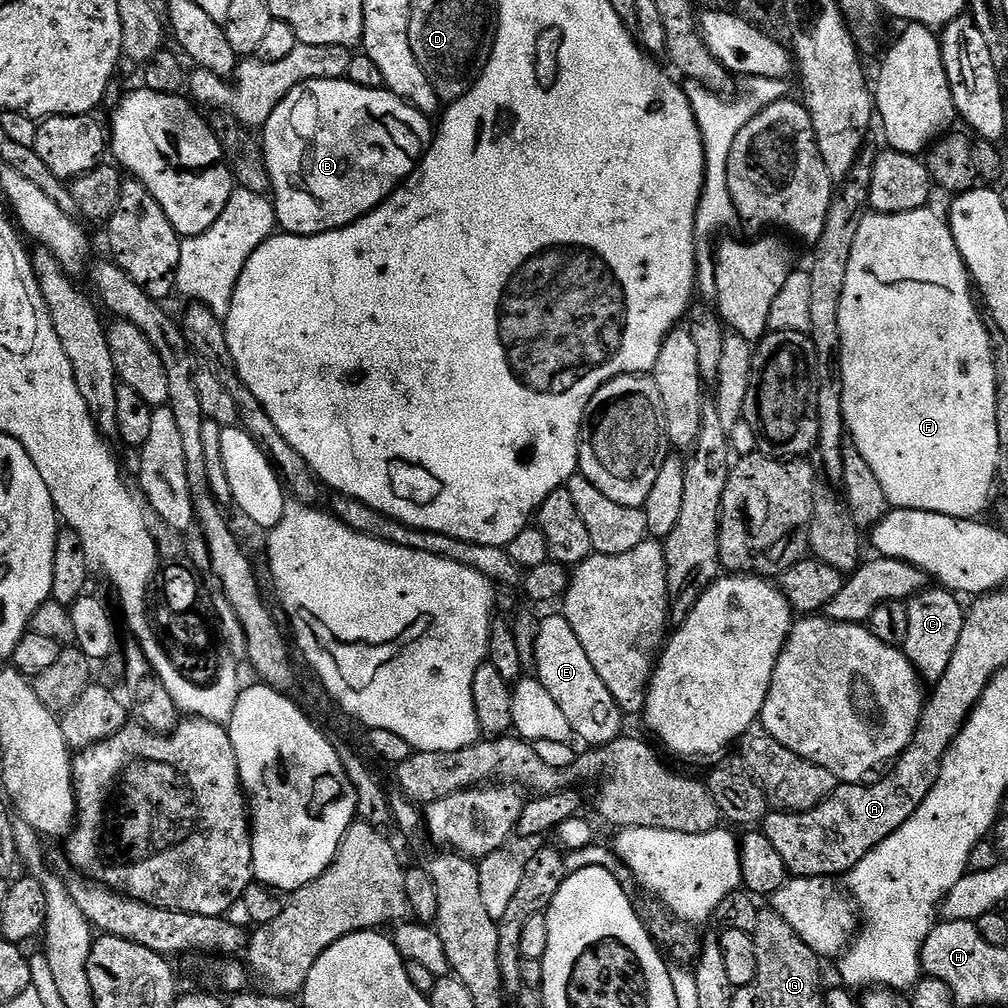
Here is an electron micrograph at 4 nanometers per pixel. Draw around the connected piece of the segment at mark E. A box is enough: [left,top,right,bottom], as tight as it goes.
[534,614,626,745]

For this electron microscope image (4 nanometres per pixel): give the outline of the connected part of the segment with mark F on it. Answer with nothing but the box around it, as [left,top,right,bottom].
[838,207,1000,520]

